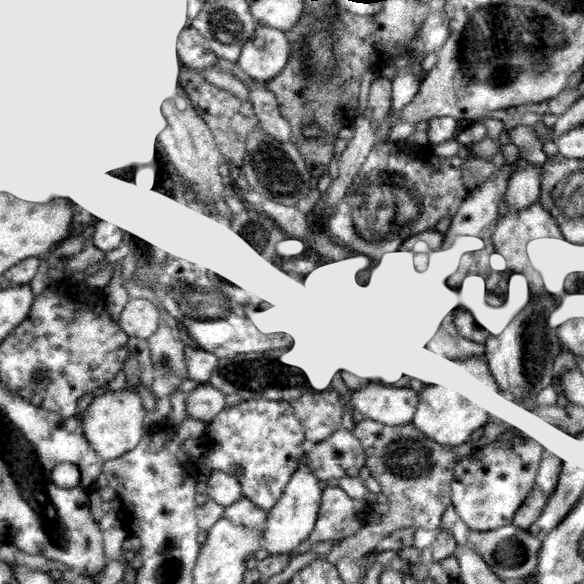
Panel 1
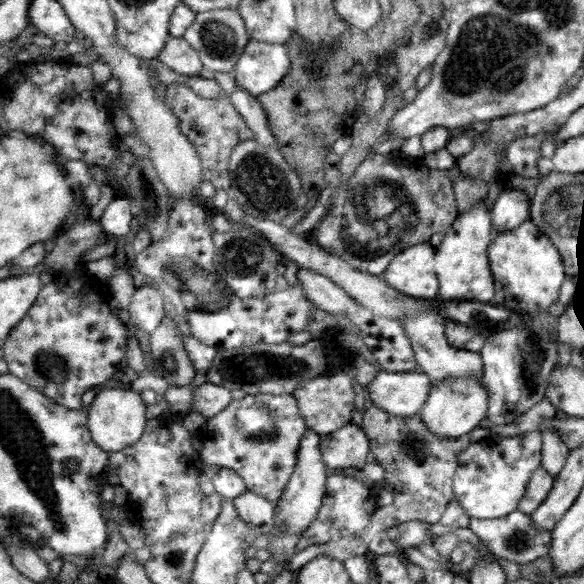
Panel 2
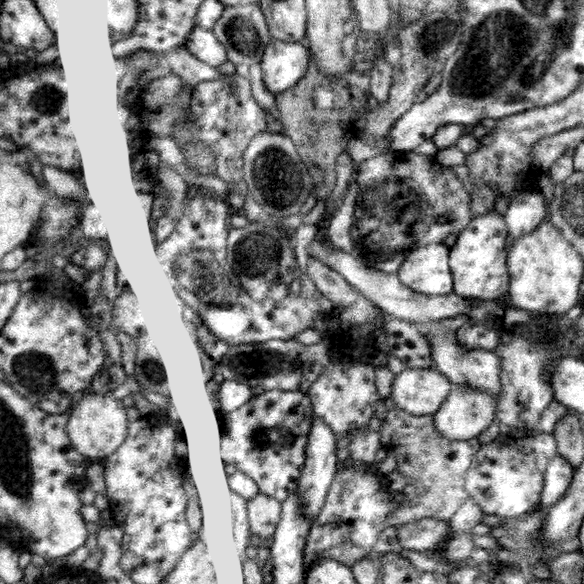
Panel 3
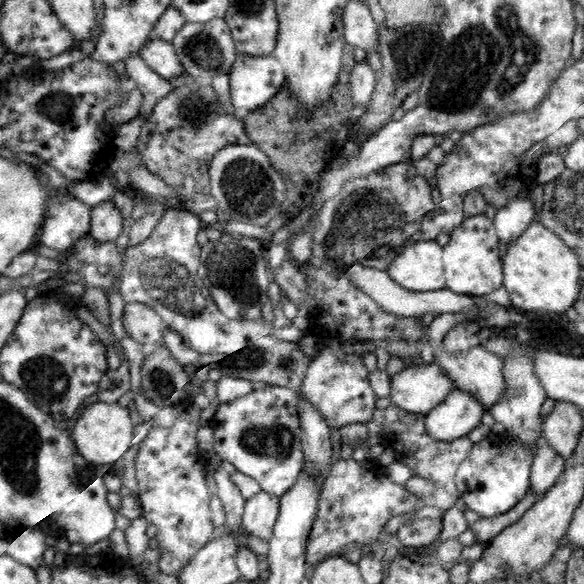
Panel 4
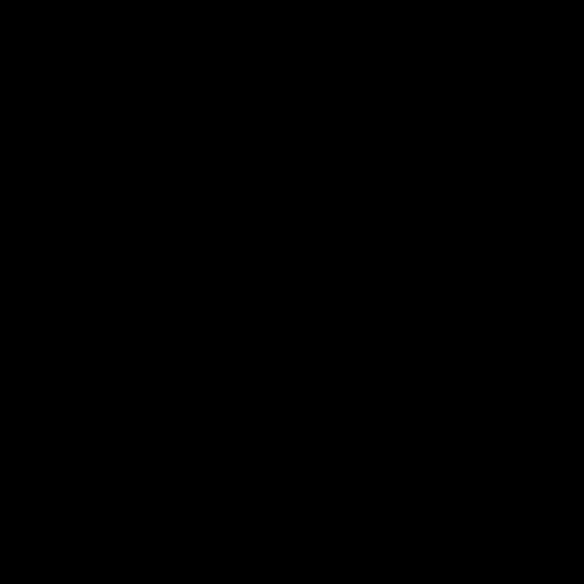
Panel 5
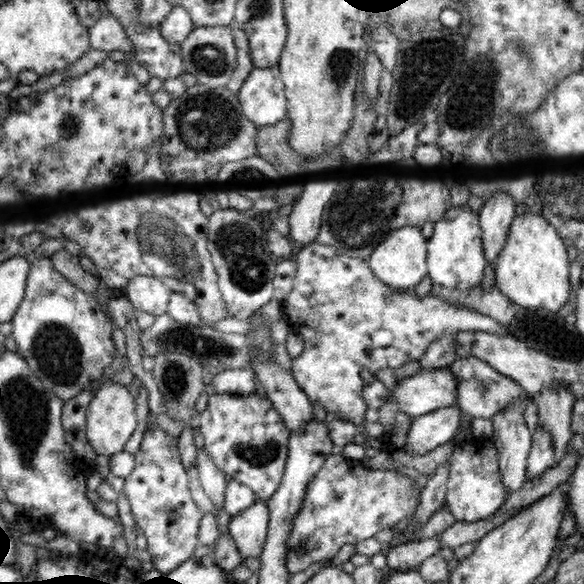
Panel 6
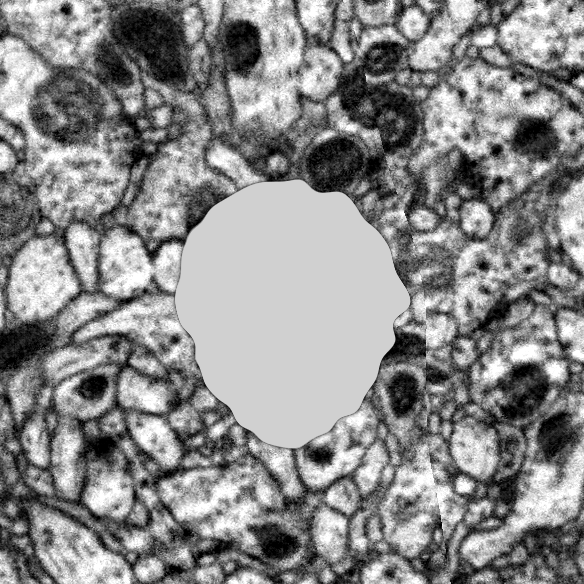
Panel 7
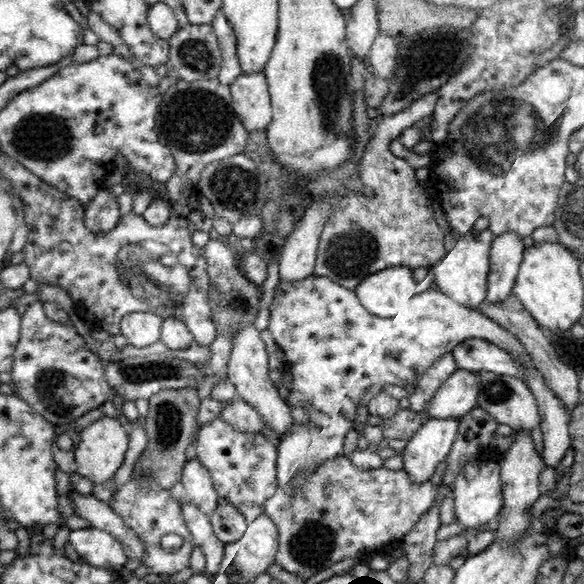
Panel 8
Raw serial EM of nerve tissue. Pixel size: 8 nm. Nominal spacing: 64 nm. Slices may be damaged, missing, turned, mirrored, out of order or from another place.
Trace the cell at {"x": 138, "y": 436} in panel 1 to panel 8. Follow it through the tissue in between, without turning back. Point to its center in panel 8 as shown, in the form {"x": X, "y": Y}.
{"x": 102, "y": 448}

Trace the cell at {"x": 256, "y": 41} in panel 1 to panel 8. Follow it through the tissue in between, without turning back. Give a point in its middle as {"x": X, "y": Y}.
{"x": 251, "y": 99}

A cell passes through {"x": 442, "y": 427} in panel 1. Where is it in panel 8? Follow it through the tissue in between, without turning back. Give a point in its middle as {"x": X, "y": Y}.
{"x": 427, "y": 451}

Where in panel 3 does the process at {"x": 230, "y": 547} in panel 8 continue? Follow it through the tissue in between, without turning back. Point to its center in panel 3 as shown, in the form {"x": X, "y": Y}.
{"x": 265, "y": 514}

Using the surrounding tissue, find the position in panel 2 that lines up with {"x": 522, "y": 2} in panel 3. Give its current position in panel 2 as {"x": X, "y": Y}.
{"x": 504, "y": 6}

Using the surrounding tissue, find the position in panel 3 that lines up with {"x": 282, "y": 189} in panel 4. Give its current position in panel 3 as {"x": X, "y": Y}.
{"x": 306, "y": 178}

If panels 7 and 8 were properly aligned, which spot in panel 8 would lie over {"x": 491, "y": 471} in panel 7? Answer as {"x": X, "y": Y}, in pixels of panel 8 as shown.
{"x": 87, "y": 469}

